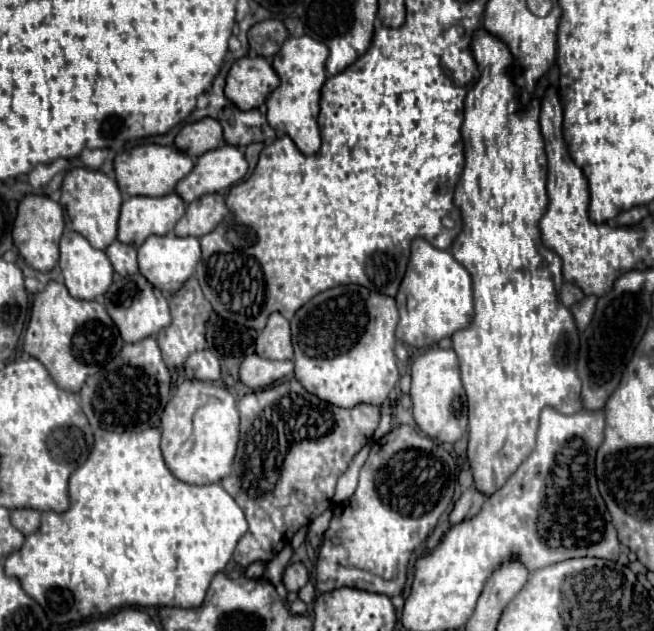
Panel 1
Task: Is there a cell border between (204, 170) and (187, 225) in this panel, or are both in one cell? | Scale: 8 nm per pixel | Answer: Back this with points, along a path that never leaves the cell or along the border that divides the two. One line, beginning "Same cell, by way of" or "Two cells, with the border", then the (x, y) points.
Two cells, with the border (186, 204), (192, 203), (193, 201), (200, 199), (201, 197), (203, 197), (203, 195), (218, 192), (223, 193)

